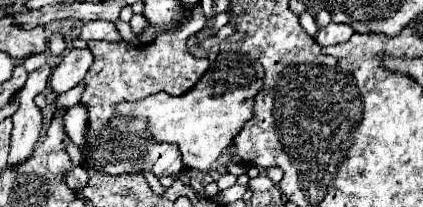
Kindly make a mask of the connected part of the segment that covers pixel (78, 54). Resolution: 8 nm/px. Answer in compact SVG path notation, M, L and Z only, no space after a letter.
M89 48L69 50L63 56L61 64L51 74L51 88L57 94L63 94L63 92L71 90L75 84L79 84L85 78L91 64L93 64L93 54L91 54Z

